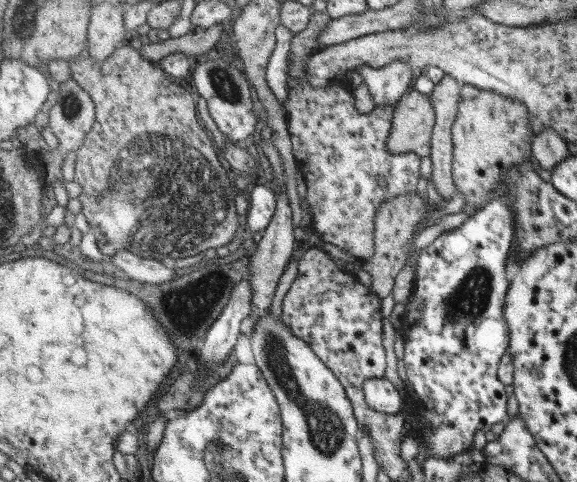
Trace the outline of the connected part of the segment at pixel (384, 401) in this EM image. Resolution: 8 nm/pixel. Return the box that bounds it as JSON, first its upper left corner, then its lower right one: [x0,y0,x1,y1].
[365,378,406,415]

